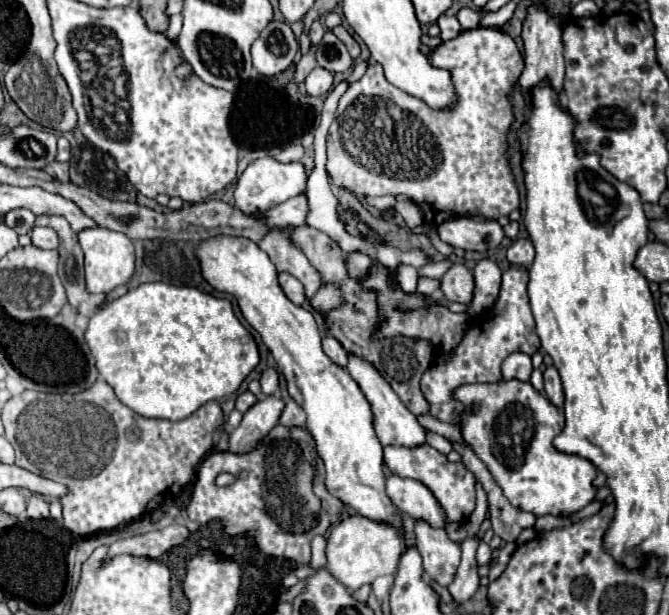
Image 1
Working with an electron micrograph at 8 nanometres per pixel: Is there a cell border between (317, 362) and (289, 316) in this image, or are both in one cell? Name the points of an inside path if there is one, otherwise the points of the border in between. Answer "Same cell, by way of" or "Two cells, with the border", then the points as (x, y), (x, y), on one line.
Same cell, by way of (303, 341)

